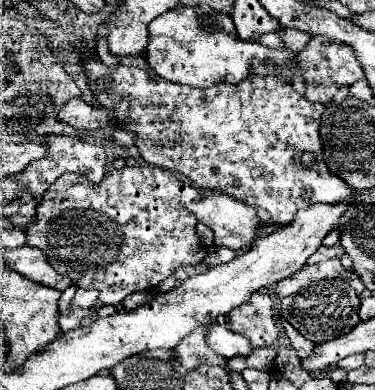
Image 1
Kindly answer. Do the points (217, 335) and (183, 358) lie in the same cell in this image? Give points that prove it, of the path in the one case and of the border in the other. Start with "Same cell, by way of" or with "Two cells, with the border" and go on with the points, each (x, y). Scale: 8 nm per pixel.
Two cells, with the border (208, 327), (208, 346), (211, 347), (212, 350), (215, 350), (217, 353), (220, 353), (222, 356), (224, 356), (224, 358), (227, 358), (228, 360)

